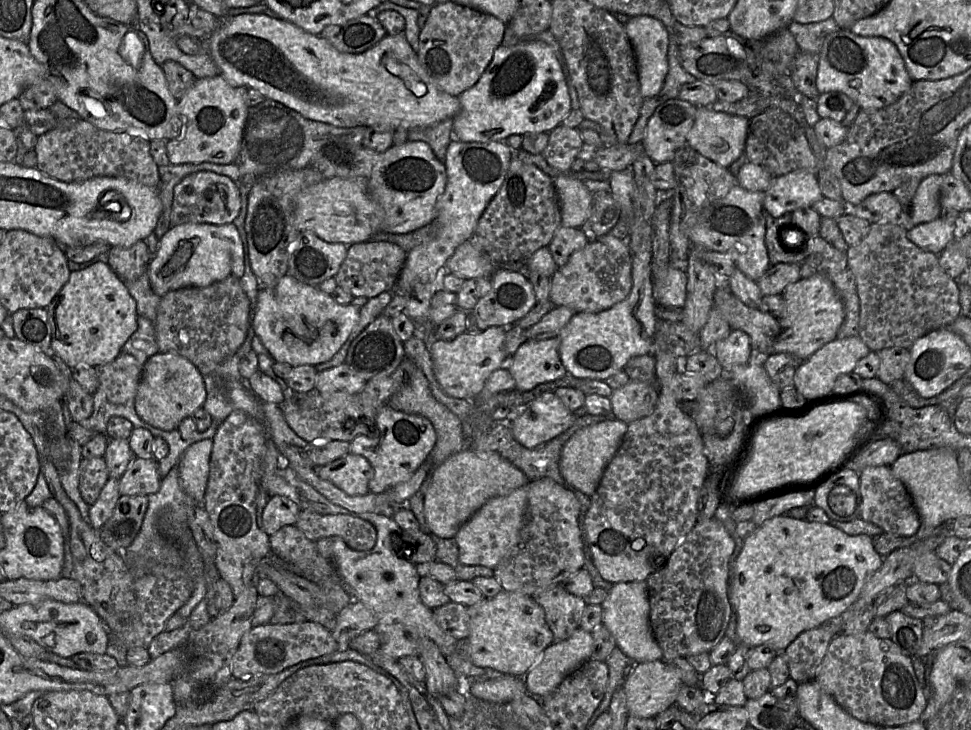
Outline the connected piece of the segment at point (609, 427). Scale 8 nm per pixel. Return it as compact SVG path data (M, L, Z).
M613 418L576 431L565 443L560 456L560 473L568 484L591 497L597 490L603 472L618 451L628 424Z

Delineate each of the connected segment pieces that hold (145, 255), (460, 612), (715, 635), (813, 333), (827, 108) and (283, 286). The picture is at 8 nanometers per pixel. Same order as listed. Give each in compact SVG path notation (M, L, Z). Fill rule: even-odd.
M145 240L131 247L111 247L107 253L107 264L124 283L148 273L150 261L151 255Z
M449 601L433 610L438 626L456 640L465 640L469 633L468 608L462 604Z
M714 517L698 521L676 549L647 579L649 621L663 659L710 652L725 636L731 609L728 601L730 557L735 542Z
M818 271L809 278L801 278L796 283L789 285L782 295L784 297L784 310L778 319L781 332L773 343L773 353L790 353L801 360L806 360L822 346L837 338L844 320L845 309L840 296L827 276Z
M838 91L820 94L816 103L820 118L831 118L846 127L851 125L860 110L850 97Z
M286 274L273 287L260 287L257 295L256 313L253 319L253 330L260 338L274 362L283 362L291 367L312 365L329 361L345 343L359 321L360 309L350 304L340 305L331 295L307 284L301 283Z

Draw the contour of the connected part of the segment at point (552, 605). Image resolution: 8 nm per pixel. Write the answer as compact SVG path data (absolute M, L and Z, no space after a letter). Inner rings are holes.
M562 584L550 586L531 596L544 610L553 642L567 639L579 627L586 603L582 597L569 593Z

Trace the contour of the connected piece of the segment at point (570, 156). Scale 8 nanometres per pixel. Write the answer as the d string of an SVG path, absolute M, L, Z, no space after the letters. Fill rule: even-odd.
M559 125L549 132L548 144L542 155L551 167L566 173L571 171L583 143L578 128Z

